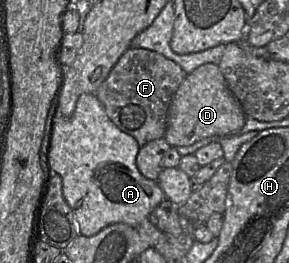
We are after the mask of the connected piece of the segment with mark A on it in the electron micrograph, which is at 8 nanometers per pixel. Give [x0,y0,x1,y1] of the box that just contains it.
[48,94,166,237]

